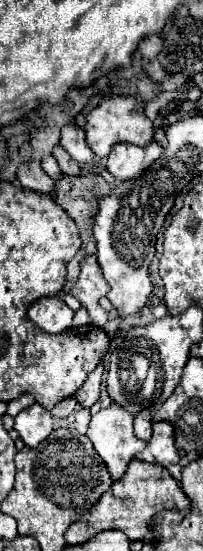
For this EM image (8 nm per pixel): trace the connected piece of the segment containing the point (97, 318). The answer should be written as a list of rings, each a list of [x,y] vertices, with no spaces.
[[[84,256],[80,260],[80,278],[70,292],[90,314],[92,324],[104,326],[108,322],[106,310],[100,308],[100,298],[108,294],[108,282],[100,276],[100,266],[96,264],[96,256]]]

